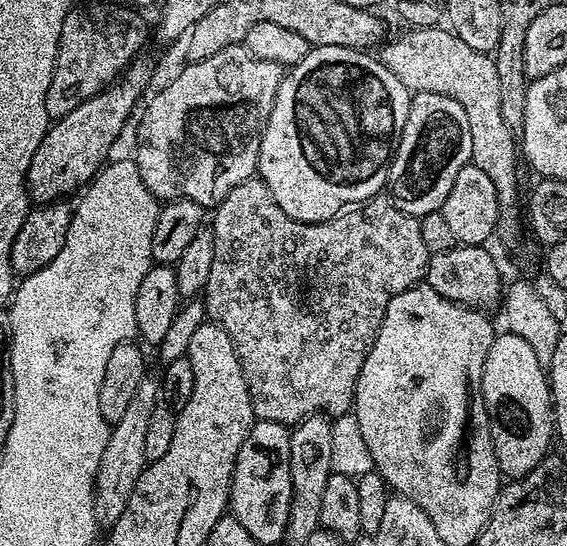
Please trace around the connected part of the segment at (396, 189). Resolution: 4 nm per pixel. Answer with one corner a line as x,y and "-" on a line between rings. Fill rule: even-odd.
436,92
414,94
410,99
408,120
404,120
402,134
390,159
389,197
405,214
421,216
441,210
460,168
471,165
471,156
472,135
464,108
460,108
456,100

